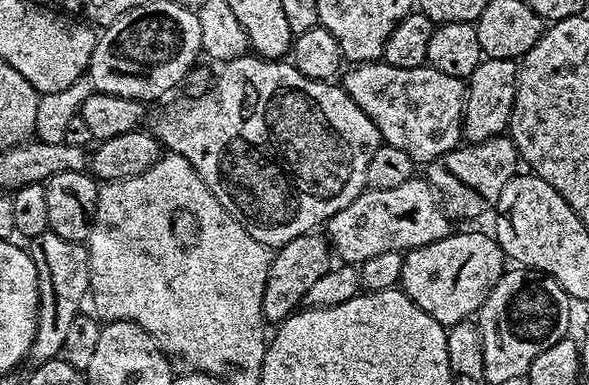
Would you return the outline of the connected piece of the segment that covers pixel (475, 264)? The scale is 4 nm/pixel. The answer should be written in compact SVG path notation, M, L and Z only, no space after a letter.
M450 232L448 237L439 239L435 243L427 243L418 249L408 250L403 256L403 271L399 288L416 303L431 319L446 327L457 325L460 321L470 320L480 310L482 303L487 299L489 290L494 281L501 278L506 272L507 258L501 246L492 236L485 233L457 233Z

